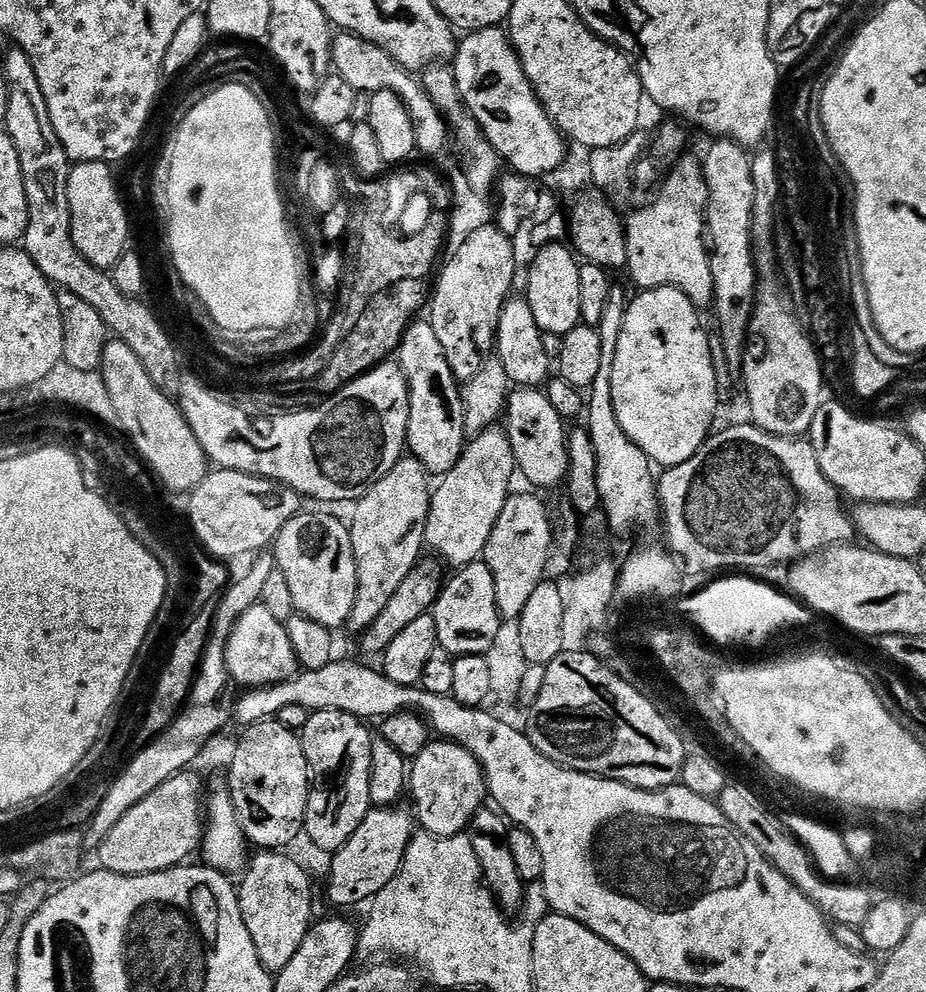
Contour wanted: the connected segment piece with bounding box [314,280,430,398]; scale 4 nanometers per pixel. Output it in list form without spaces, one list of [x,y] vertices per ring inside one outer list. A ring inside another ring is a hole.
[[[403,280],[394,286],[390,286],[384,292],[380,292],[366,306],[362,318],[350,330],[350,334],[340,343],[338,350],[330,358],[326,370],[318,374],[314,381],[315,391],[319,392],[321,397],[327,398],[333,396],[336,392],[341,392],[350,381],[365,376],[373,368],[377,368],[389,359],[388,356],[399,349],[402,338],[406,330],[412,324],[413,320],[425,311],[426,305],[430,300],[430,288],[424,280]],[[392,300],[396,300],[396,306],[392,308]]]

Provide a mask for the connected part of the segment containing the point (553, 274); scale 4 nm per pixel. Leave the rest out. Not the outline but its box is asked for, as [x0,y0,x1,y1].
[526,243,581,337]

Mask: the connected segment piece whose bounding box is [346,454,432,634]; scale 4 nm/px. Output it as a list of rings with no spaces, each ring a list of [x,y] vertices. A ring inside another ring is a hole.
[[[408,454],[397,462],[390,474],[377,480],[365,496],[355,501],[350,531],[356,559],[356,593],[354,608],[350,610],[346,625],[347,631],[363,634],[389,604],[402,578],[406,578],[406,574],[410,574],[410,570],[414,570],[422,558],[426,548],[426,518],[432,501],[428,483],[430,480],[424,468]]]

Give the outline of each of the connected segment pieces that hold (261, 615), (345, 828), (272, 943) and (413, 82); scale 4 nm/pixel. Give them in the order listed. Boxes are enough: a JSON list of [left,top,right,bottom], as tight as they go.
[[226,604,298,689],[302,710,373,854],[238,850,313,974],[332,31,449,156]]

